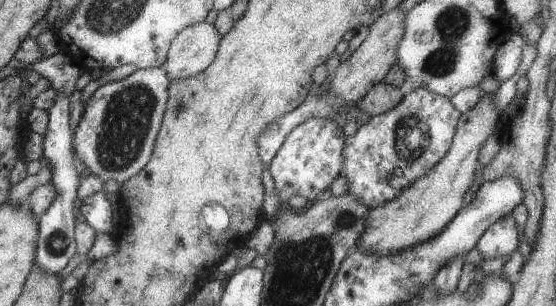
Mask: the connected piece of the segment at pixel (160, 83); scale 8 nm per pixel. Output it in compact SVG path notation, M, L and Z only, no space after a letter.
M138 69L129 77L118 81L109 81L87 99L80 121L74 133L74 153L89 167L93 174L99 175L105 182L109 179L121 184L139 173L150 160L159 133L168 100L170 77L164 69Z

